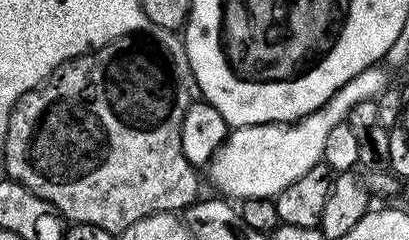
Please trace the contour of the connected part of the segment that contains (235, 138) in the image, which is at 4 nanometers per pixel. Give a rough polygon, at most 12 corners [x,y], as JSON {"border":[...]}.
{"border":[[367,67],[294,124],[233,128],[217,192],[272,199],[323,160],[327,134],[387,90]]}

